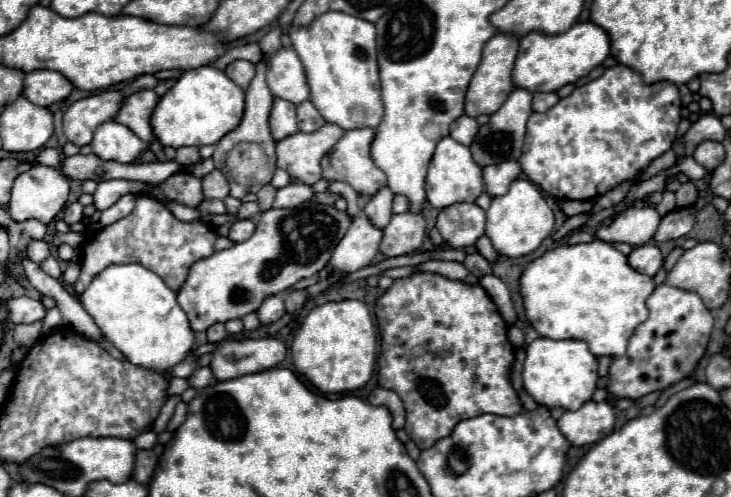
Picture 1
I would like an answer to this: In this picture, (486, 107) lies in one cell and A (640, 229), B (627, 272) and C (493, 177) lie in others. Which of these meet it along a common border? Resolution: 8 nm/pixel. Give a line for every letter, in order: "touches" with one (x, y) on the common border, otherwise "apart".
A: apart
B: apart
C: apart

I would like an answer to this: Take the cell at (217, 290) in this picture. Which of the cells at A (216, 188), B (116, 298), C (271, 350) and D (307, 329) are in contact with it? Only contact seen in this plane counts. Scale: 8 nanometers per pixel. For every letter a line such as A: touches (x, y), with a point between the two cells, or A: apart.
A: apart
B: touches (185, 313)
C: apart
D: apart

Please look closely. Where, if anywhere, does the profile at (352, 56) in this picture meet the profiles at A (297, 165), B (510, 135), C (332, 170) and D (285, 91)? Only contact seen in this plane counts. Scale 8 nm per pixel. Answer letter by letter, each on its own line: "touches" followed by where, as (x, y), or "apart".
A: touches (336, 125)
B: apart
C: touches (360, 127)
D: touches (304, 71)

